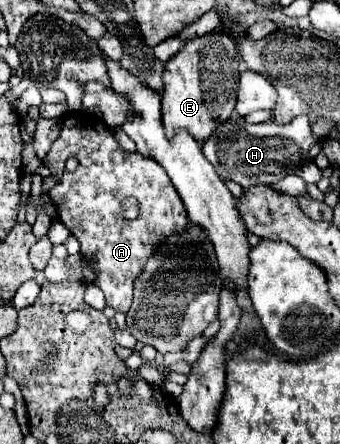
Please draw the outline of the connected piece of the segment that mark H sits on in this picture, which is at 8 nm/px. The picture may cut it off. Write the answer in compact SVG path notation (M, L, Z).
M234 112L226 124L218 126L218 130L206 138L206 142L202 142L202 154L216 168L222 180L232 180L242 188L252 188L260 184L276 184L284 176L294 174L306 162L310 148L324 144L324 140L314 136L306 114L298 114L288 124L250 124L244 116Z

